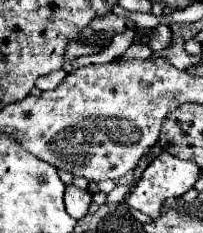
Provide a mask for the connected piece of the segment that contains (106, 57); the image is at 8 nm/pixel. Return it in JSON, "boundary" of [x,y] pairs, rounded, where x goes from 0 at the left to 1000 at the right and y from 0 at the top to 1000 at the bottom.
{"boundary":[[[611,133],[611,142],[581,142],[542,202],[522,202],[512,219],[493,219],[473,245],[453,245],[453,262],[483,262],[483,270],[532,270],[532,262],[562,262],[601,236],[611,210],[631,210],[650,193],[650,133]]]}

